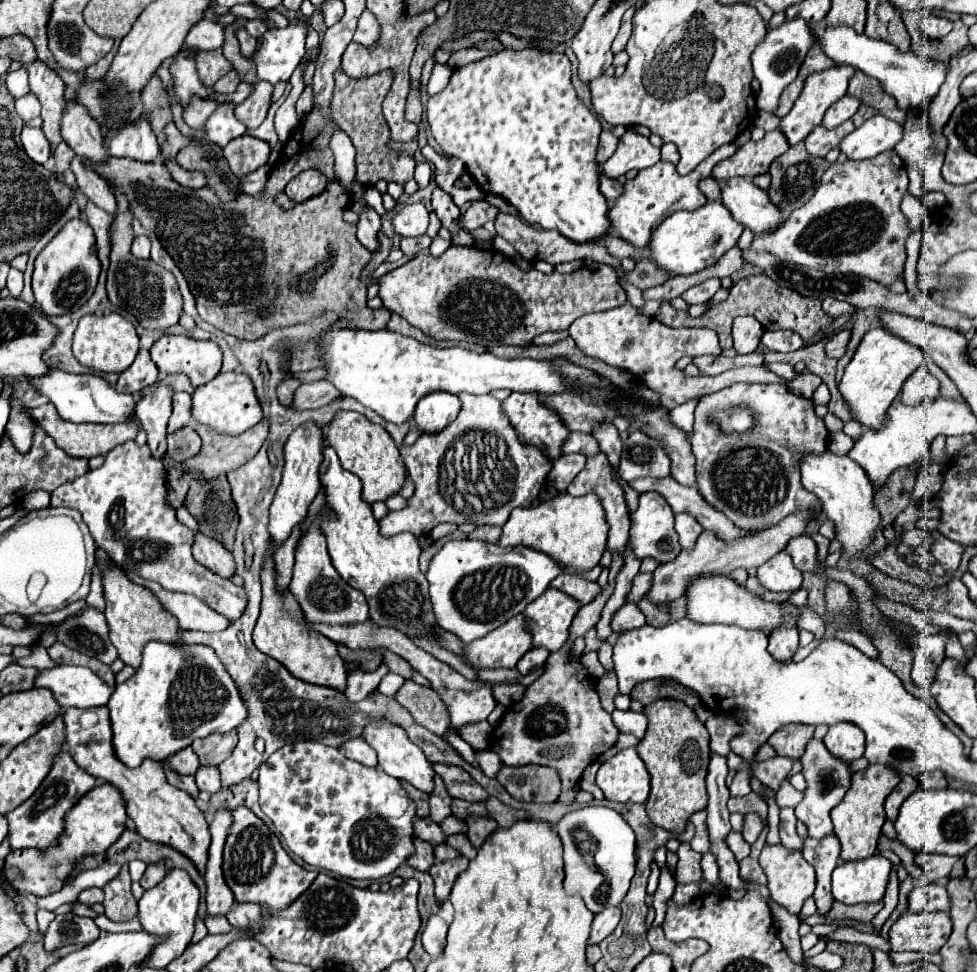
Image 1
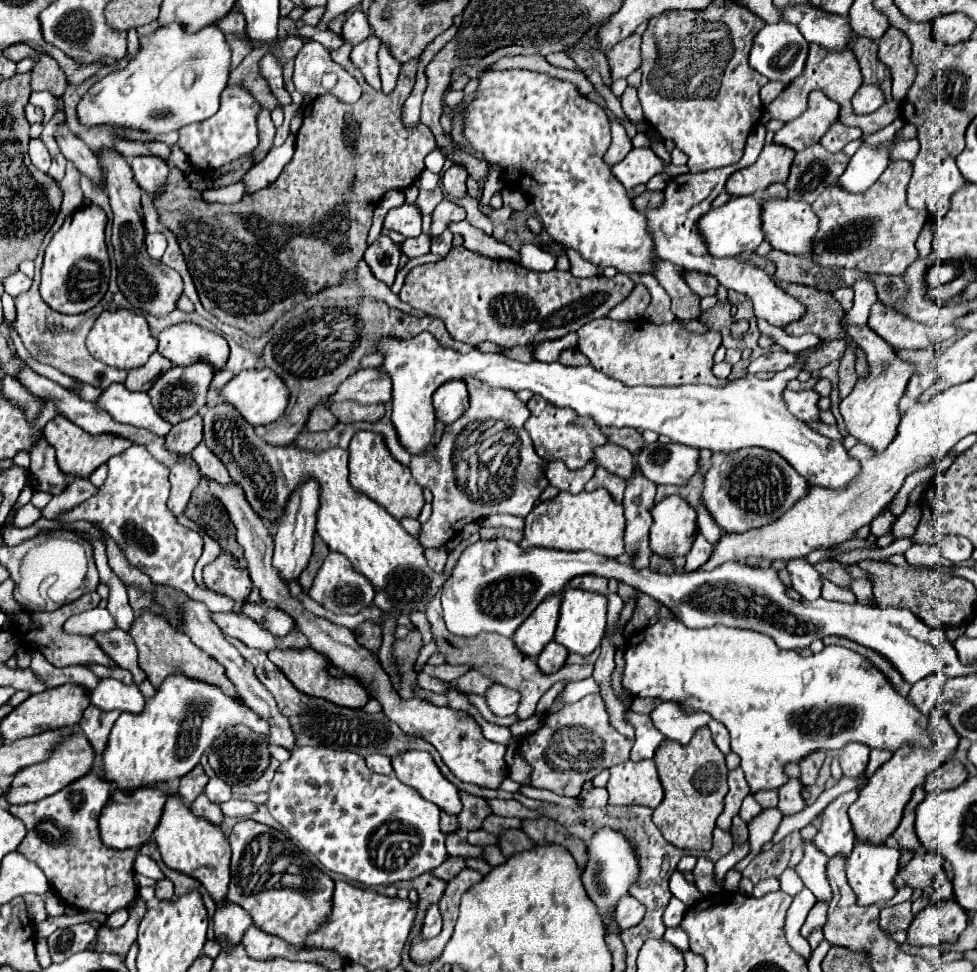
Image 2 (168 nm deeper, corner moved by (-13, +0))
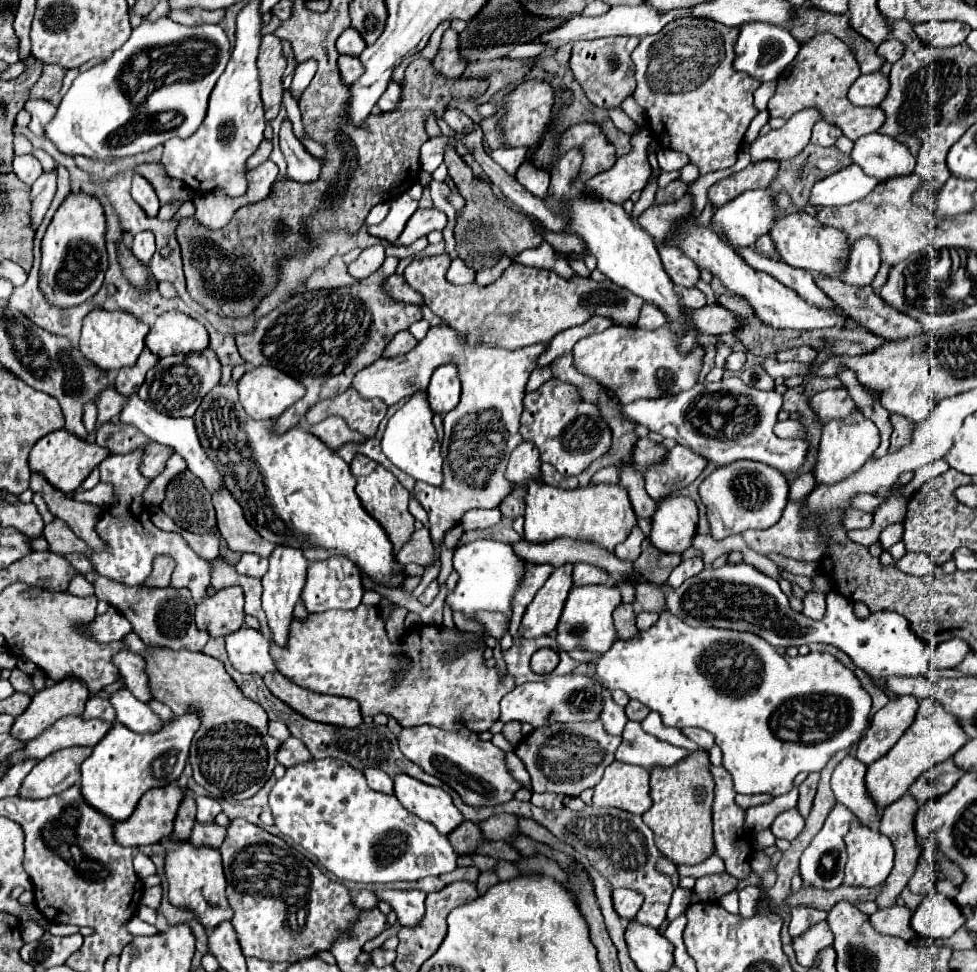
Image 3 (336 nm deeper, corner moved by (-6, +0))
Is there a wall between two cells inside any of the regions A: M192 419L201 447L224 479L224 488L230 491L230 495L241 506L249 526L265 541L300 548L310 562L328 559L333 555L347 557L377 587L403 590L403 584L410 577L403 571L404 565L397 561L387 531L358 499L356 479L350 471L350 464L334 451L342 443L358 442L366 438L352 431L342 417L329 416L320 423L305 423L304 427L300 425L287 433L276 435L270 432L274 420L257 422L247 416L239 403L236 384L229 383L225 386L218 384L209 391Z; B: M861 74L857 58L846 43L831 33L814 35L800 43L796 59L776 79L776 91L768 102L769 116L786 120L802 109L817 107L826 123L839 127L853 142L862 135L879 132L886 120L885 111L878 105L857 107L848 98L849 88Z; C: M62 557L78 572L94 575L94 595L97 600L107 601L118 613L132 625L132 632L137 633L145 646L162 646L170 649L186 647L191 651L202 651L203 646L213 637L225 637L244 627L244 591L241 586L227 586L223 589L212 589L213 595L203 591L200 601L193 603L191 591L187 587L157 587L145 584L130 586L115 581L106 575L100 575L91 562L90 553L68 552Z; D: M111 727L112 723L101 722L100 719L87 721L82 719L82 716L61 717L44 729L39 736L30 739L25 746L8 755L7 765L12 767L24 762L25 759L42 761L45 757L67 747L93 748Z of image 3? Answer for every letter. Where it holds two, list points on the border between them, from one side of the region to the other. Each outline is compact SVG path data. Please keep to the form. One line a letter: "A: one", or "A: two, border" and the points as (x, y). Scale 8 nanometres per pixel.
A: two, border (304, 426), (318, 438), (333, 450)
B: one
C: two, border (196, 605), (193, 612), (194, 620), (200, 628), (210, 635)
D: one

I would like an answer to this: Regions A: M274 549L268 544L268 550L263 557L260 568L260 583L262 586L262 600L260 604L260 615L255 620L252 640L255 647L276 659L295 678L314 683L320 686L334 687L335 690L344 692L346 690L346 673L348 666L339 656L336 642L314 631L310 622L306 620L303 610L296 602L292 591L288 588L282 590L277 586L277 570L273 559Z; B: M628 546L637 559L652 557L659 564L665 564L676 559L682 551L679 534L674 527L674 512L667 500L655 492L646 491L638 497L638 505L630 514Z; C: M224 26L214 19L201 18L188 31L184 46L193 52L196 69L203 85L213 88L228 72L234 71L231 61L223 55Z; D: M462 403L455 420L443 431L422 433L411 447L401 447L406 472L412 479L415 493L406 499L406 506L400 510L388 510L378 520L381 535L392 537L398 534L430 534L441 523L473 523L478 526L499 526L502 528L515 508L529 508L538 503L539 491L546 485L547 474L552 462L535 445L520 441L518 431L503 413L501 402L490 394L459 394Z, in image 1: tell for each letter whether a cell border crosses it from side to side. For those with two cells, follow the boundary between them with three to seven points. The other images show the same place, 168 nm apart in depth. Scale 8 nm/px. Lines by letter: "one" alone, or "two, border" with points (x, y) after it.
A: one
B: one
C: two, border (221, 49), (214, 48), (193, 53)
D: one

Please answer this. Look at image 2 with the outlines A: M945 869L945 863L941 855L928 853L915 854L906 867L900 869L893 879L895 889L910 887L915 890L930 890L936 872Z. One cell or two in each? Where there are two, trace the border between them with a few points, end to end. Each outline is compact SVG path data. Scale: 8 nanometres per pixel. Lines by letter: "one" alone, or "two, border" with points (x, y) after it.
A: one

